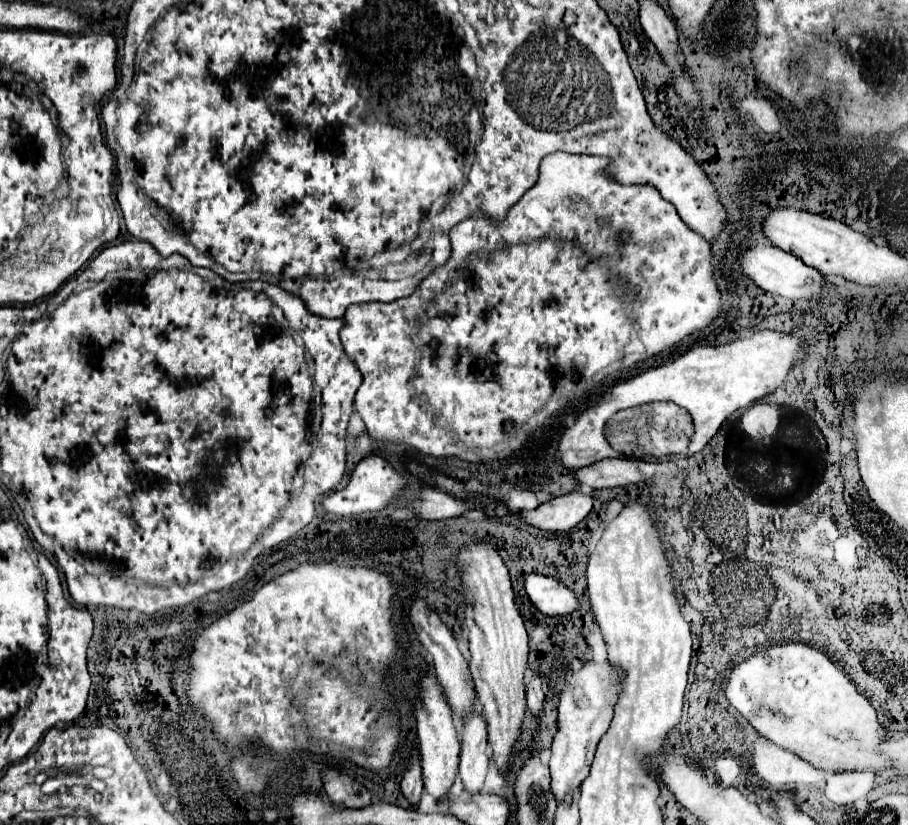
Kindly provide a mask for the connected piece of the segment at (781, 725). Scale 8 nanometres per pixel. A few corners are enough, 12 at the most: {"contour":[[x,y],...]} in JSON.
{"contour":[[762,649],[726,695],[818,769],[890,767],[874,707],[822,649]]}

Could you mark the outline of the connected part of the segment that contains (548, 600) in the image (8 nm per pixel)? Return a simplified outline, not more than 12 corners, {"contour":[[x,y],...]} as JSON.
{"contour":[[528,575],[526,593],[546,615],[568,615],[576,593],[552,577]]}

